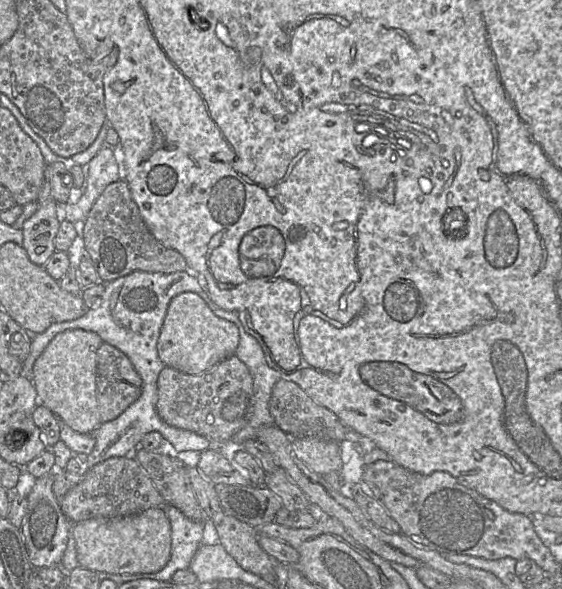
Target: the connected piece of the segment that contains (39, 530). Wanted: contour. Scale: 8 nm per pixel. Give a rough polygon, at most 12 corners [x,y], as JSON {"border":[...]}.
{"border":[[37,478],[20,532],[36,569],[60,566],[73,523]]}

